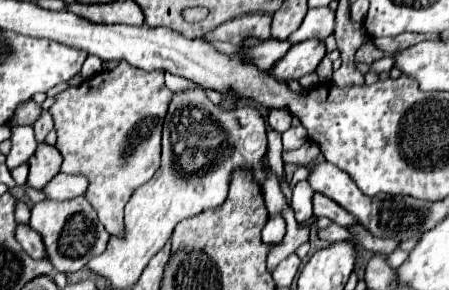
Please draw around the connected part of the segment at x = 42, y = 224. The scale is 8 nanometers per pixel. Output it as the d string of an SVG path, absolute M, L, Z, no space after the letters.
M85 198L65 202L43 200L35 204L31 210L31 228L43 236L53 268L65 274L81 270L91 258L105 252L107 242L111 238L103 224L97 220L97 212Z

